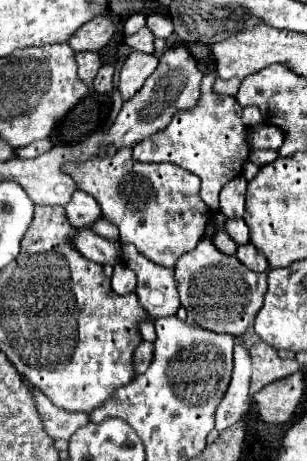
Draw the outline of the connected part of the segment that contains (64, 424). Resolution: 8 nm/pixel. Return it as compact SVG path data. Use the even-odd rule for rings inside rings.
M27 382L27 388L33 394L35 400L35 408L41 414L41 422L45 432L53 438L53 440L69 440L71 434L75 430L79 430L81 426L89 424L89 414L83 412L67 412L61 410L57 406L51 404L51 400L47 400L47 396L43 396L43 392L39 392L35 386L31 386Z

